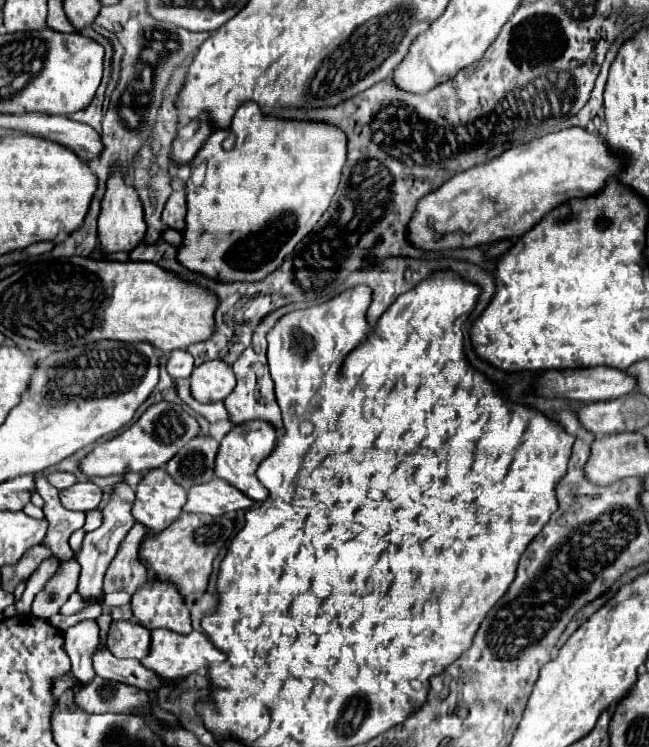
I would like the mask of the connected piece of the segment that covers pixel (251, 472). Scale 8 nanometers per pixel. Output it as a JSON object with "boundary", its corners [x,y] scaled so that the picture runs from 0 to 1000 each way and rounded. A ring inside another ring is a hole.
{"boundary":[[[399,561],[368,566],[341,590],[341,598],[337,598],[337,606],[331,614],[331,639],[350,644],[359,652],[368,652],[368,657],[378,660],[390,671],[399,671],[399,673],[408,671],[411,655],[393,639],[393,631],[396,631],[399,620],[421,604],[421,598],[424,598],[424,574],[418,566],[399,564]]]}

